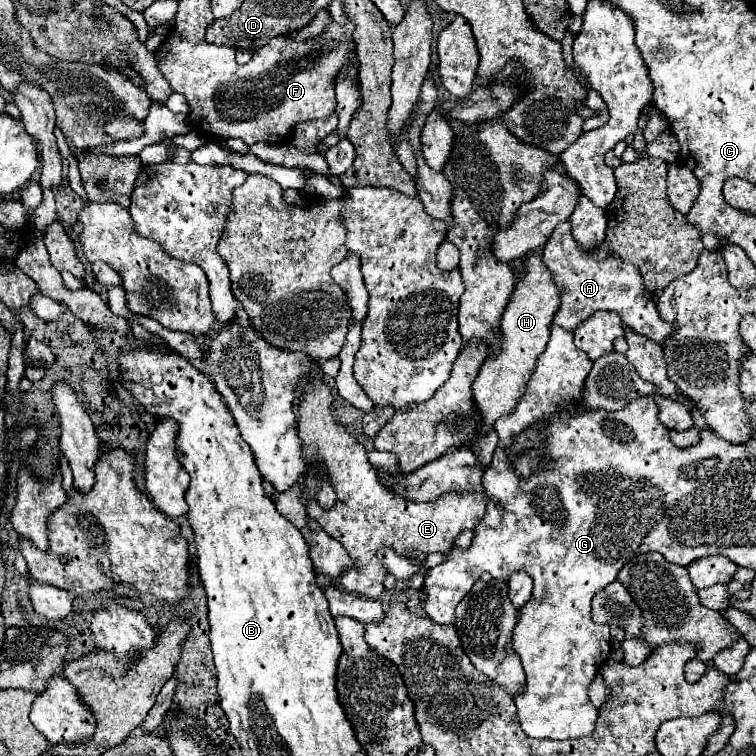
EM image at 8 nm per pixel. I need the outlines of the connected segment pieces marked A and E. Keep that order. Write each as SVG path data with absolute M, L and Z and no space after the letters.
M569 220L561 222L553 230L551 238L543 248L543 262L553 272L553 280L557 282L557 288L561 292L561 304L553 316L553 322L563 330L575 332L575 328L593 312L613 310L621 314L625 326L645 338L651 338L657 344L663 344L665 338L673 332L673 326L659 316L657 296L645 288L639 270L613 254L603 260L595 260L591 256L591 250L585 250L573 240Z
M313 376L307 380L307 386L301 396L299 404L299 436L303 438L303 448L307 458L311 460L311 468L325 468L329 474L329 480L339 494L337 504L333 510L321 510L317 508L317 502L313 500L317 492L317 482L313 472L305 480L305 494L309 494L307 502L307 514L319 526L341 546L349 552L353 560L357 560L357 566L353 570L347 570L347 574L341 574L339 584L347 592L357 592L365 598L379 600L381 592L385 590L383 578L385 568L375 558L375 550L381 546L393 546L397 554L403 554L405 550L425 550L429 552L443 552L449 550L453 540L469 528L475 528L477 522L485 514L487 506L487 494L445 494L435 502L405 502L403 498L393 496L381 482L377 480L377 470L367 460L367 450L363 444L359 444L345 426L331 414L333 394L329 384Z

